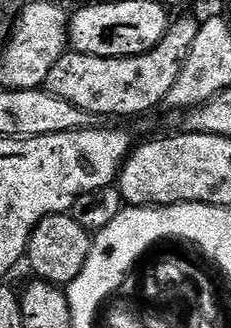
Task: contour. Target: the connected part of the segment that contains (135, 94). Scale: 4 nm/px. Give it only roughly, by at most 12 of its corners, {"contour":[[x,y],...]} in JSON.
{"contour":[[181,17],[151,51],[66,51],[45,92],[97,117],[164,102],[195,43]]}

